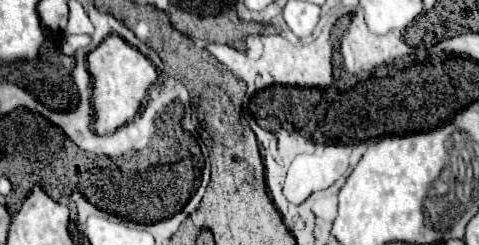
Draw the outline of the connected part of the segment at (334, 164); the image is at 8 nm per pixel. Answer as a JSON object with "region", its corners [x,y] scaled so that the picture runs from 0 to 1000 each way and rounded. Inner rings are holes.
{"region":[[[672,588],[656,629],[626,629],[597,718],[593,792],[605,824],[626,833],[651,784],[685,767],[727,694],[735,596],[727,588]]]}

